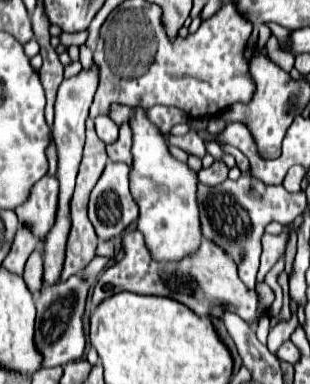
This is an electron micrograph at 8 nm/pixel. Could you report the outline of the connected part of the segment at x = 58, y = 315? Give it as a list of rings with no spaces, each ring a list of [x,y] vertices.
[[[72,275],[68,281],[58,281],[44,285],[40,291],[40,299],[36,301],[38,317],[36,317],[36,347],[44,357],[44,367],[66,365],[84,355],[86,349],[86,333],[84,333],[84,305],[90,283],[80,275]]]

